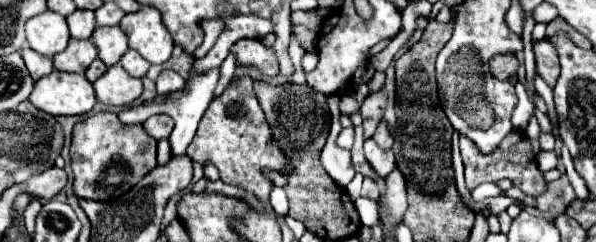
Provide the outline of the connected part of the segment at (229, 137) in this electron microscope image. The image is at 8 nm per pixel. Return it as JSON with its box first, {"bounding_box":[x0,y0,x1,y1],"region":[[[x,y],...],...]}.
{"bounding_box":[187,77,293,209],"region":[[[249,77],[231,81],[225,93],[209,105],[191,145],[187,147],[187,155],[201,165],[215,165],[221,181],[251,193],[265,209],[271,209],[269,193],[273,189],[273,181],[263,173],[263,169],[271,169],[281,175],[289,175],[293,171],[289,157],[283,153],[283,149],[279,149],[279,143],[265,121],[265,115],[253,93],[253,81]]]}

